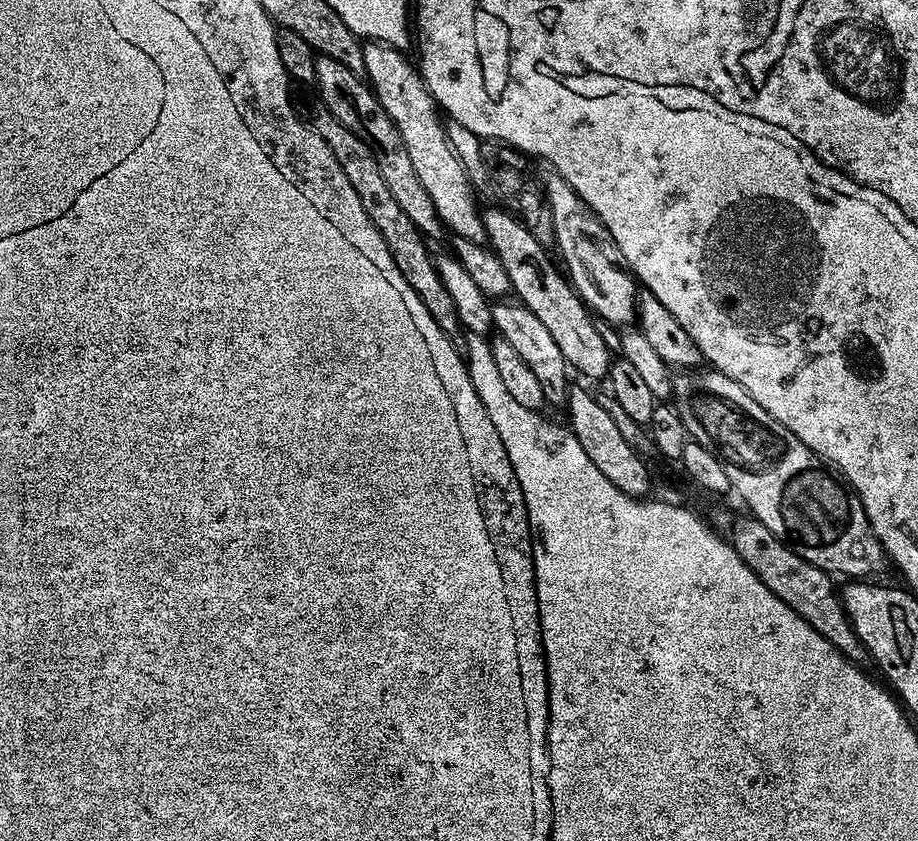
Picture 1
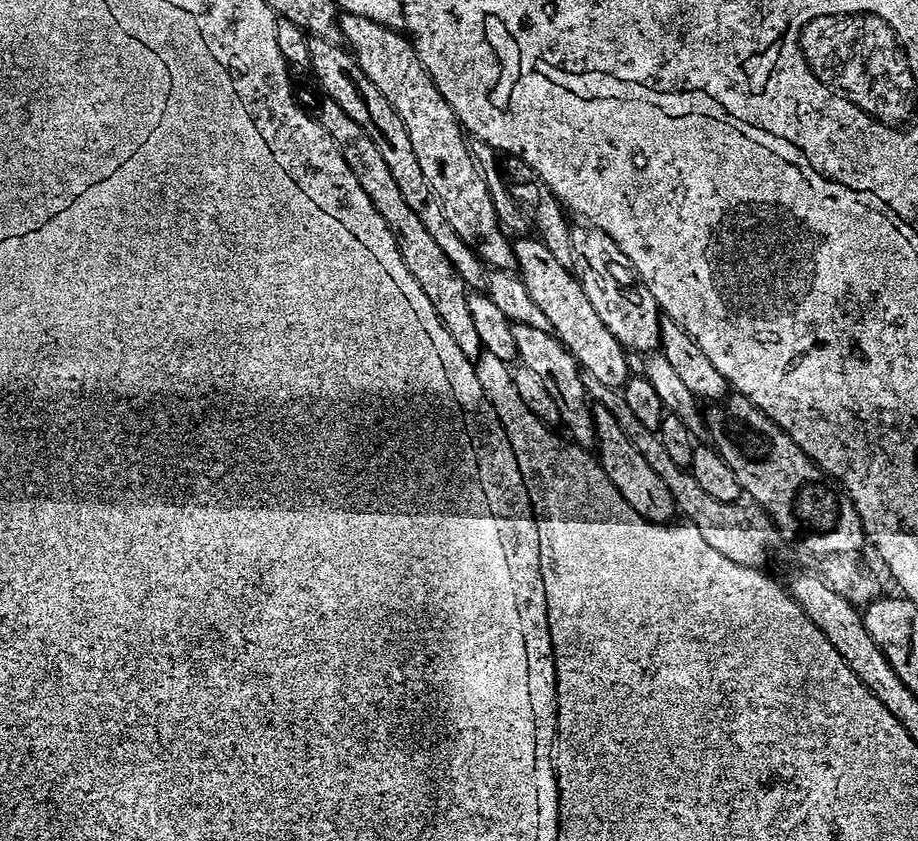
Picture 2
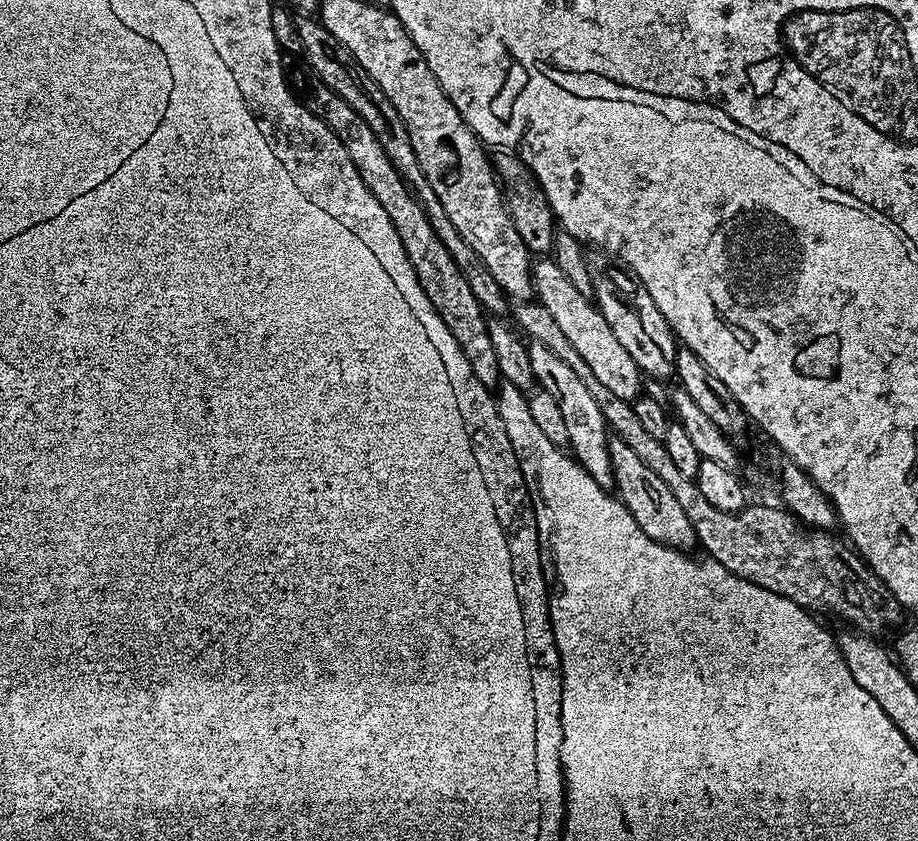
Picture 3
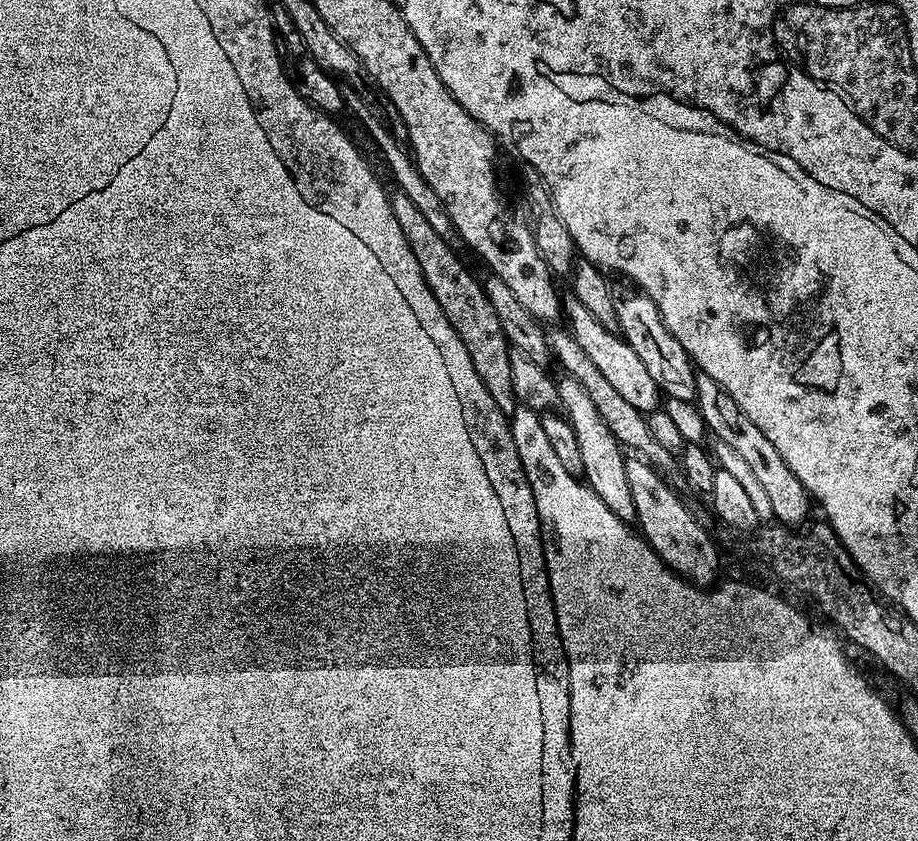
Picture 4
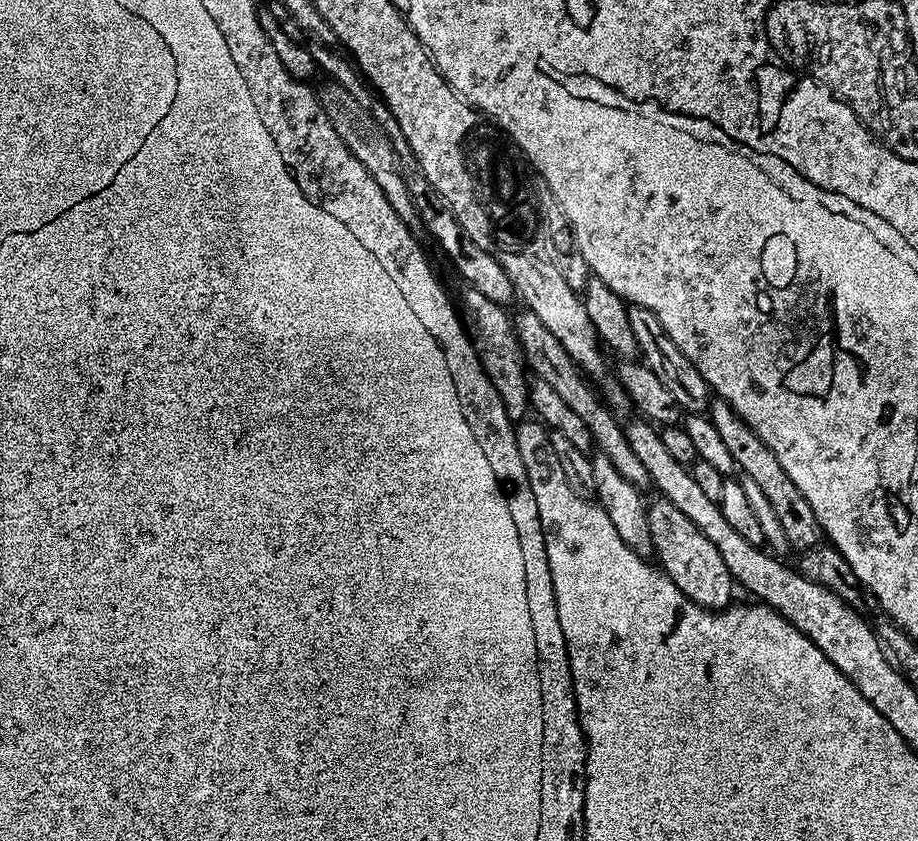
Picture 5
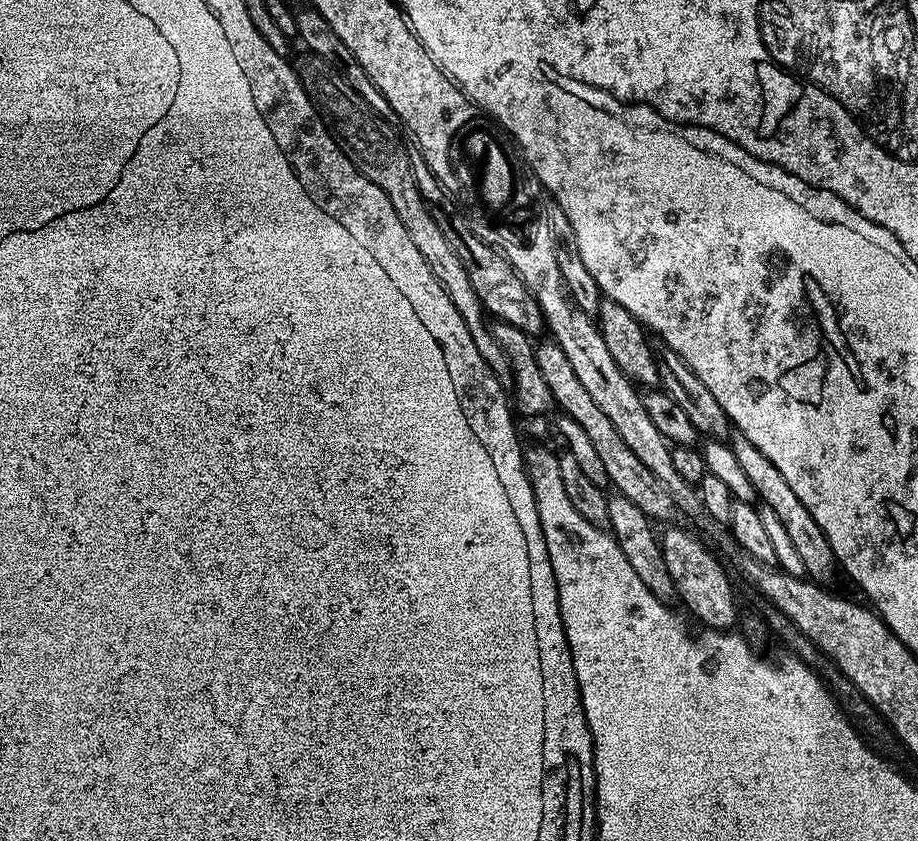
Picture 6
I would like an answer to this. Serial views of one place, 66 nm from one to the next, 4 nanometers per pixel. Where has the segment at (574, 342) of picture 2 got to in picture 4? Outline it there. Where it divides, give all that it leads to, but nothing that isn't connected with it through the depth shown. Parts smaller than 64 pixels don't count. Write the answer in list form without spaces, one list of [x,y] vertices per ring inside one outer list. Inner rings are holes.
[[[568,294],[562,300],[562,316],[566,322],[566,328],[572,333],[574,342],[582,346],[582,351],[594,362],[594,367],[610,382],[610,387],[617,392],[625,401],[630,402],[638,411],[645,414],[655,412],[661,407],[662,393],[658,382],[654,382],[654,377],[646,371],[646,366],[642,363],[642,358],[634,354],[634,350],[629,346],[623,336],[617,334],[613,329],[602,326],[578,298]]]

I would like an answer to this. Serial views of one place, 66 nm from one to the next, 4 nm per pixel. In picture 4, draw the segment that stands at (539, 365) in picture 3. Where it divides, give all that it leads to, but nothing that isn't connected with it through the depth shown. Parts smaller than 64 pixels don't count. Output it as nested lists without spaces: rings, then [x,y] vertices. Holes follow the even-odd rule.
[[[569,376],[562,378],[557,381],[560,405],[578,441],[584,472],[583,479],[588,487],[594,490],[598,498],[610,508],[615,517],[624,523],[633,523],[636,511],[634,510],[634,498],[631,497],[630,484],[626,479],[626,458],[623,447],[602,421],[602,416],[595,409],[594,402],[587,397],[586,390],[579,386],[576,379]]]

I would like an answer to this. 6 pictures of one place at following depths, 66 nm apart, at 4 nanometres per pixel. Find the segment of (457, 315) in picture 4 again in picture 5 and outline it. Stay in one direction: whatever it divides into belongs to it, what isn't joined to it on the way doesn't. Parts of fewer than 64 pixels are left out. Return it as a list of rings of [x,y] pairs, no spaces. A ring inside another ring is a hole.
[[[467,287],[465,291],[462,302],[470,316],[470,318],[468,317],[468,324],[472,333],[473,344],[476,351],[480,353],[480,362],[484,367],[484,372],[491,378],[492,384],[498,390],[507,417],[513,424],[523,423],[530,412],[528,403],[530,382],[524,361],[524,352],[521,350],[516,331],[513,330],[511,315],[506,314],[507,309],[503,305],[492,302],[478,290]]]

